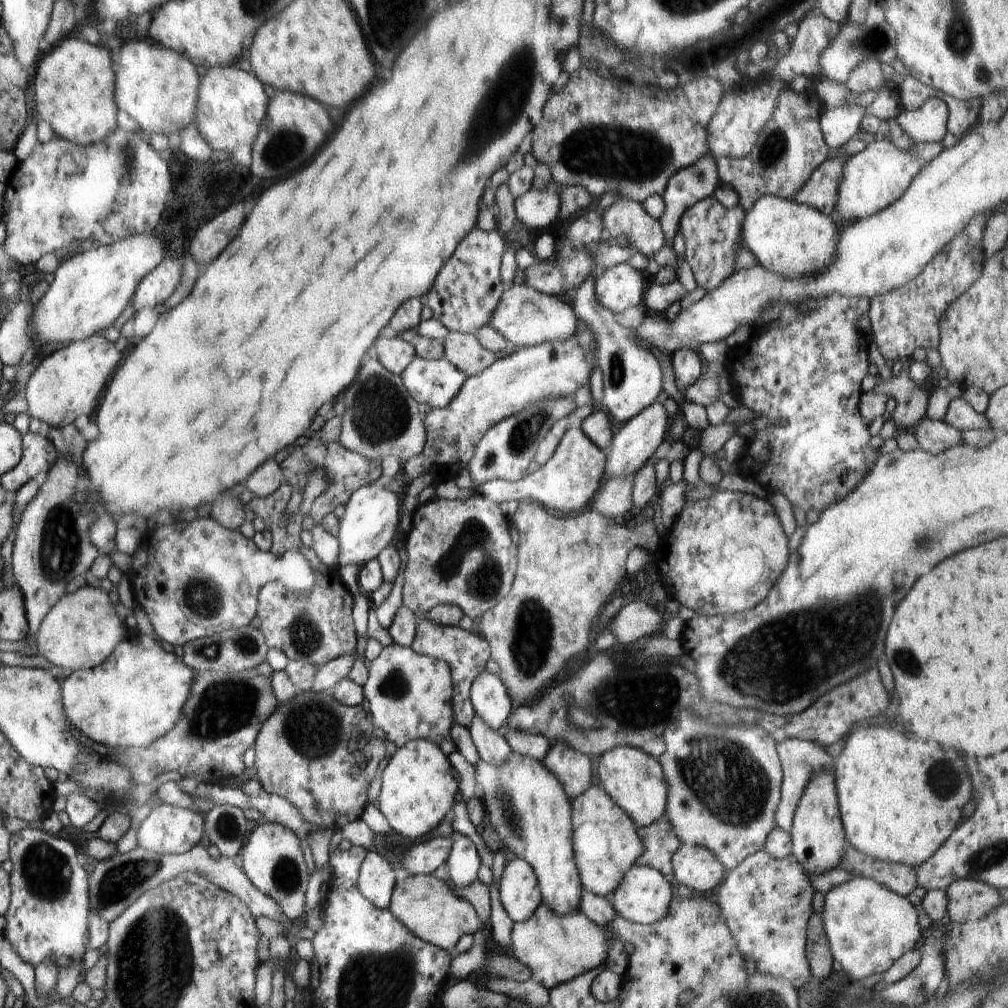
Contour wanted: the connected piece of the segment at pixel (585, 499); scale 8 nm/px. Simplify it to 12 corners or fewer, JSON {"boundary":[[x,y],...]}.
{"boundary":[[571,425],[534,474],[484,482],[498,505],[533,500],[556,512],[590,506],[605,453]]}

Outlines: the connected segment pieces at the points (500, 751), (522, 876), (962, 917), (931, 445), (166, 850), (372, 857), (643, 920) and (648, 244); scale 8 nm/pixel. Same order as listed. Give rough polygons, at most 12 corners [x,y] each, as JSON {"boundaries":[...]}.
{"boundaries":[[[478,716],[469,730],[483,762],[500,767],[514,753],[502,732]],[[521,859],[505,864],[499,889],[514,923],[542,905],[535,873]],[[969,877],[952,882],[947,920],[984,918],[1004,902],[997,888]],[[941,420],[913,427],[920,448],[942,454],[962,444],[962,432]],[[161,804],[139,817],[138,845],[180,855],[200,843],[203,816]],[[367,852],[356,887],[387,910],[398,882],[390,862]],[[634,864],[610,896],[614,911],[650,925],[668,915],[670,877]],[[620,197],[600,212],[603,234],[625,234],[648,260],[667,245],[659,220]]]}

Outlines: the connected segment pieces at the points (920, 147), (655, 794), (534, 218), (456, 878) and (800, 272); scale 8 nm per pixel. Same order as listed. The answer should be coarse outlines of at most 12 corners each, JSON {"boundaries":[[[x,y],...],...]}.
{"boundaries":[[[881,137],[844,164],[836,216],[862,220],[896,202],[942,152]],[[633,747],[600,758],[603,790],[636,828],[667,817],[668,782]],[[556,184],[515,199],[517,219],[547,230],[559,217]],[[454,833],[442,875],[469,886],[481,866],[477,848]],[[764,195],[744,244],[769,272],[800,279],[837,252],[834,218]]]}

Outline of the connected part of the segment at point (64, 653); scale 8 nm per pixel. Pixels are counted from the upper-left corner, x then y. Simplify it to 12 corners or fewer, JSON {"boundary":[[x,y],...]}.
{"boundary":[[85,587],[48,612],[37,655],[96,667],[130,634],[126,611]]}

